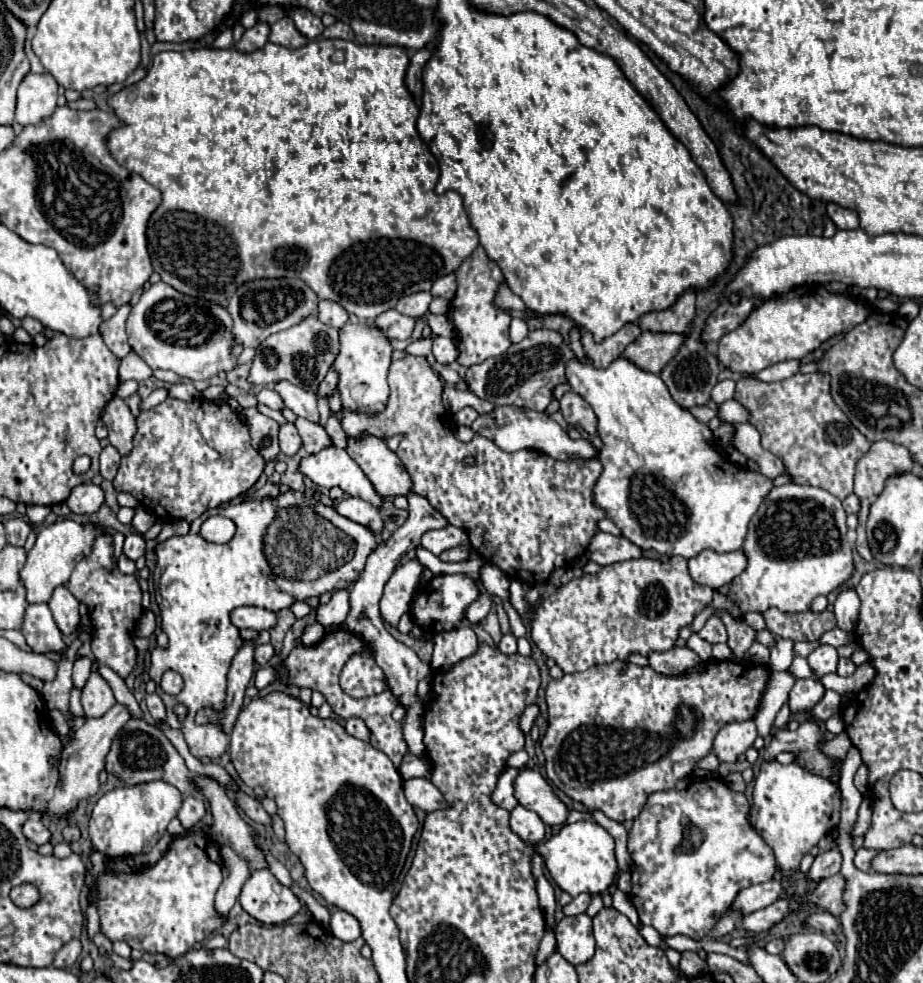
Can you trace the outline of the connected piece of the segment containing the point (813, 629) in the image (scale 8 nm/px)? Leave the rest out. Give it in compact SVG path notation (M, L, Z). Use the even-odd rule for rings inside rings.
M829 604L823 612L807 612L807 614L785 614L777 608L769 608L763 614L767 622L767 630L781 638L791 638L799 642L815 642L827 630L835 628L833 606Z

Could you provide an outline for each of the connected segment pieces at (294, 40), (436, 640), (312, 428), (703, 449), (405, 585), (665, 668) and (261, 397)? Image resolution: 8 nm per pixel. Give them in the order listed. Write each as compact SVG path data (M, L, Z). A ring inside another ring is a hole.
M283 18L283 20L275 22L275 24L271 24L271 36L269 36L269 40L275 42L275 44L281 44L281 46L285 46L285 48L291 48L291 50L301 48L301 46L305 46L305 44L309 42L309 40L295 28L295 24L291 24L289 18Z
M464 624L451 632L439 632L431 636L433 640L433 660L431 668L449 668L455 664L455 660L461 660L463 656L471 656L475 648L479 646L475 632L471 626Z
M297 416L295 428L299 430L299 436L301 436L301 440L303 440L303 448L305 448L309 454L321 452L323 448L331 446L331 438L329 438L329 434L325 432L325 428L323 428L321 424L315 424L315 422L309 422L309 420Z
M623 356L615 358L603 370L595 368L589 358L583 362L571 358L565 364L565 378L571 390L589 402L599 418L599 436L605 446L599 452L603 474L595 484L595 504L607 512L607 518L623 530L627 540L639 544L643 550L683 556L687 560L701 550L741 550L749 520L763 502L763 496L773 488L769 478L761 472L751 472L727 462L715 450L709 426L701 424L691 412L673 402L659 374L645 372Z
M409 560L407 564L401 564L385 584L379 610L387 624L397 626L399 618L405 612L409 612L409 602L419 584L421 572L423 572L423 566L419 564L419 560Z
M673 646L665 652L649 652L647 656L649 666L655 668L661 674L683 674L695 666L699 666L703 660L687 646Z
M263 388L259 394L257 394L257 402L261 404L267 404L269 408L275 408L275 410L281 410L285 404L281 400L281 396L273 390L273 388Z

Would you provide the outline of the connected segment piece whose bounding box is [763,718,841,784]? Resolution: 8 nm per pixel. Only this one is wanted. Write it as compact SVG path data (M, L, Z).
M813 718L801 722L801 726L795 732L781 728L765 746L763 758L775 760L779 752L795 752L795 762L799 766L811 766L811 774L823 776L837 784L841 778L841 770L837 768L837 762L825 756L825 752L821 750L821 736L821 726Z

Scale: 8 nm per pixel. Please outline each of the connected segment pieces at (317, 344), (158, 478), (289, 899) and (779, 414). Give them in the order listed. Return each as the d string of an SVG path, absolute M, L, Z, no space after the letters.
M307 316L299 324L271 334L261 342L247 380L255 386L275 384L275 380L291 380L291 384L299 384L309 392L317 392L317 386L325 378L331 360L335 360L335 352L339 352L339 332L319 322L317 316Z
M167 398L165 402L139 414L133 450L129 456L121 458L113 486L117 492L133 494L139 504L145 510L153 512L153 516L157 516L159 520L165 520L165 516L169 516L193 522L205 510L217 508L247 492L259 480L263 468L265 460L251 446L247 424L225 402L183 402L177 398Z
M267 868L255 870L245 882L239 902L247 914L263 924L283 924L293 918L301 902Z
M795 374L781 382L741 378L737 382L735 400L749 410L749 424L759 430L763 448L783 460L795 484L829 490L839 500L853 492L855 460L859 460L871 444L835 404L829 388L829 374Z

